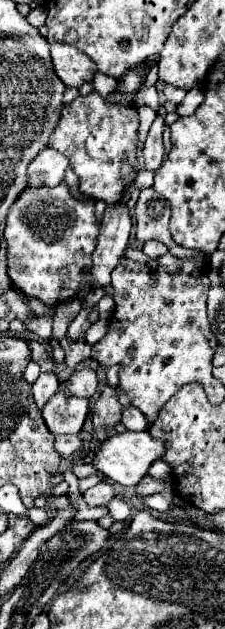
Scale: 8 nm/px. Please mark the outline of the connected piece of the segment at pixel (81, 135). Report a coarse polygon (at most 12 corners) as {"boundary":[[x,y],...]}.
{"boundary":[[100,93],[62,107],[48,147],[116,205],[138,167],[138,111]]}

